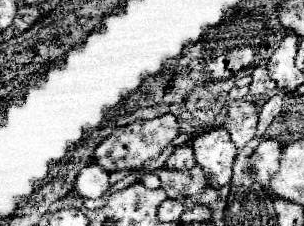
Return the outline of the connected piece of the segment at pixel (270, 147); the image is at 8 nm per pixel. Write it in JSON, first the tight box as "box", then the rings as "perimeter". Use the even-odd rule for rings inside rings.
{"box":[251,139,281,189],"perimeter":[[[263,139],[261,145],[257,147],[255,155],[251,157],[253,165],[253,175],[257,181],[267,189],[269,177],[279,169],[279,155],[281,155],[281,145],[275,139]]]}

